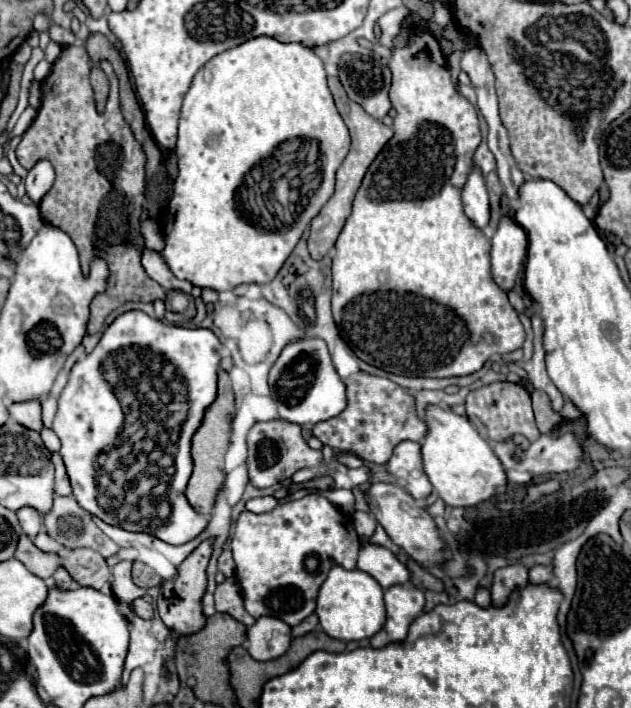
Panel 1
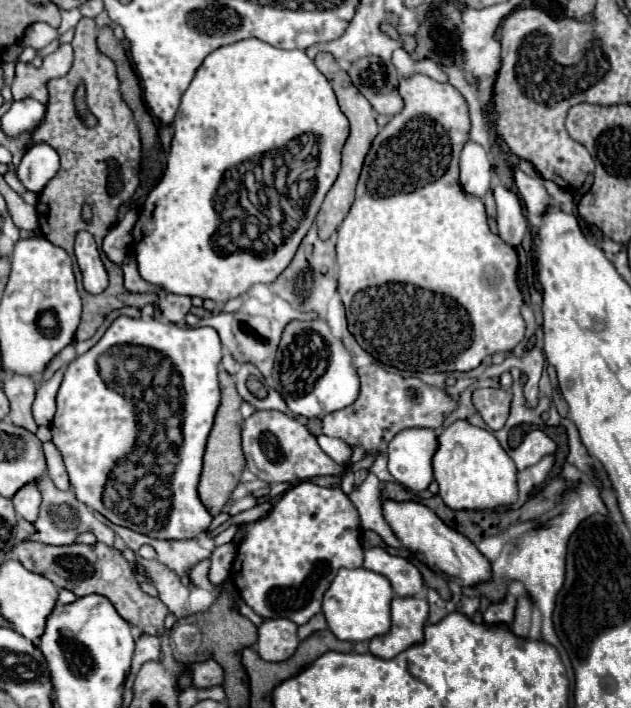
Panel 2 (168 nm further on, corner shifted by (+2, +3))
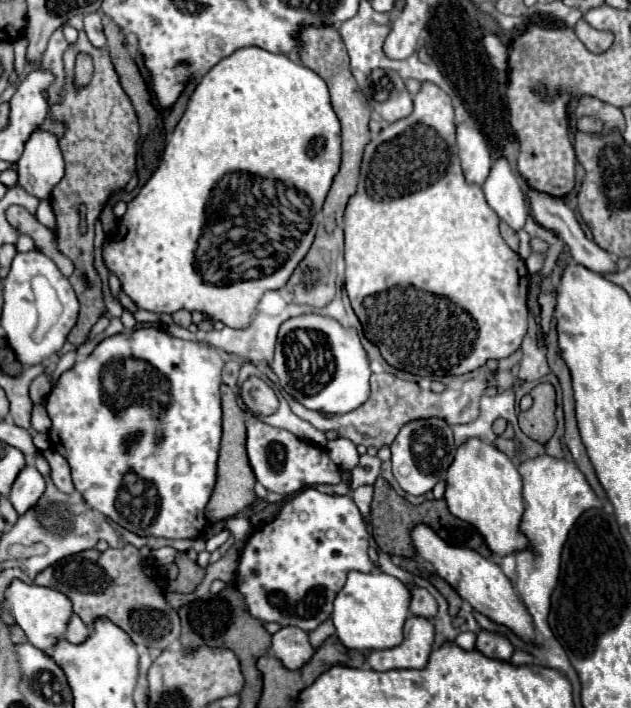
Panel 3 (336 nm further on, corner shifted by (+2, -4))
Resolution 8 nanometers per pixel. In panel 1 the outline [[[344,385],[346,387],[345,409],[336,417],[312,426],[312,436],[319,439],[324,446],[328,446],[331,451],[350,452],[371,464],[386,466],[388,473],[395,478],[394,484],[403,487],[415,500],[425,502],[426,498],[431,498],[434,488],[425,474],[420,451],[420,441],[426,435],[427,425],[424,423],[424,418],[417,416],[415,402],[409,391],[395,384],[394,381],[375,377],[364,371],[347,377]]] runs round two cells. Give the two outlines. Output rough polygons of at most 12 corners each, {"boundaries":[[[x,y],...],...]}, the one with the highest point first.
{"boundaries":[[[361,371],[312,426],[331,451],[386,466],[427,432],[407,389]],[[401,441],[386,468],[415,500],[434,488],[423,468],[420,442]]]}

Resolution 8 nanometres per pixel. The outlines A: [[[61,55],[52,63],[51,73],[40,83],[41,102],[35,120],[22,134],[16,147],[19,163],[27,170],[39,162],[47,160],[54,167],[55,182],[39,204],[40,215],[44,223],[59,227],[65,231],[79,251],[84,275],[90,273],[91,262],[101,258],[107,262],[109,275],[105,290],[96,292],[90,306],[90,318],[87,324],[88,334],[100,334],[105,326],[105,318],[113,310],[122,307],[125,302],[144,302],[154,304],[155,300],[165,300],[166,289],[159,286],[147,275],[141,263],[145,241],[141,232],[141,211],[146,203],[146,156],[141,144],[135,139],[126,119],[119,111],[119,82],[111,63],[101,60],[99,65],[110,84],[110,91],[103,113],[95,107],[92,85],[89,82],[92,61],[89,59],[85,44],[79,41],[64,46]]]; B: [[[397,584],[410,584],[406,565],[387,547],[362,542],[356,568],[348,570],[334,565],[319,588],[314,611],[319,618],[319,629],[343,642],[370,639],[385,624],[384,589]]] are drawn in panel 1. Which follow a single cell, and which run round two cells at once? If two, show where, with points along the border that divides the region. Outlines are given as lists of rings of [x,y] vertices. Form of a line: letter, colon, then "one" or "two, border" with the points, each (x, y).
A: one
B: two, border (356, 568), (366, 572), (383, 589)

